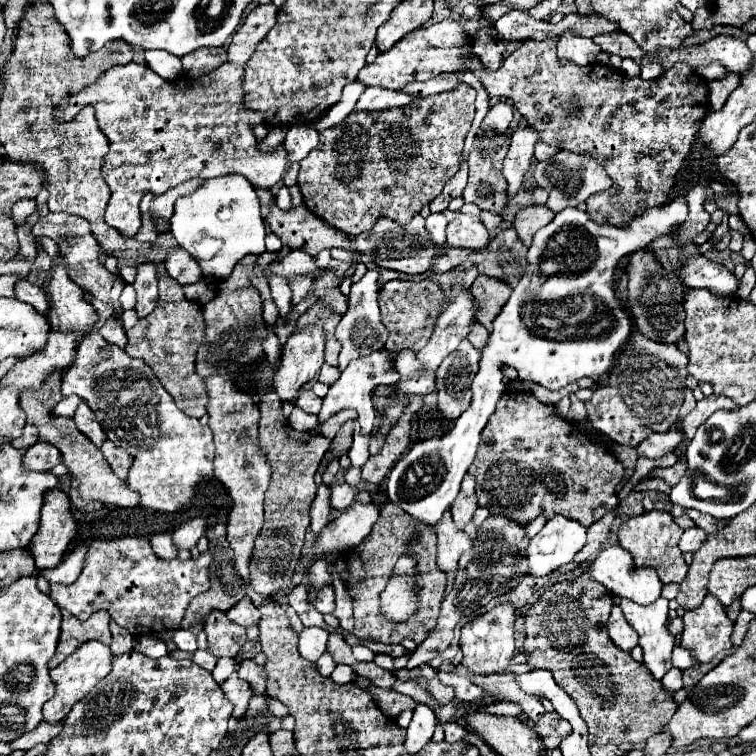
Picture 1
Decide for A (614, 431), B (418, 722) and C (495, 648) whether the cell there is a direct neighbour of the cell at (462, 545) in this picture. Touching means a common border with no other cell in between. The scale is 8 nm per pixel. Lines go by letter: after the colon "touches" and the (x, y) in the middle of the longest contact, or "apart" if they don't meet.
A: apart
B: apart
C: apart

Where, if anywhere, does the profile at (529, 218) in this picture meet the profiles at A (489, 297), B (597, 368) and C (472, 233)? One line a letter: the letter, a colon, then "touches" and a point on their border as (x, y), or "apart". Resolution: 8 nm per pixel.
A: apart
B: touches (540, 229)
C: apart

